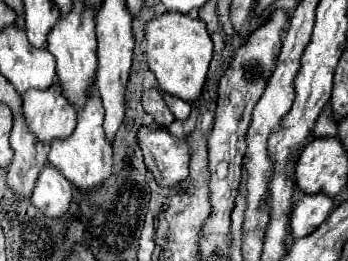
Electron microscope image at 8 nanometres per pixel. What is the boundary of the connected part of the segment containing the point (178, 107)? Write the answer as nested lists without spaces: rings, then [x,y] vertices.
[[[163,93],[163,99],[165,99],[167,107],[171,109],[171,113],[175,115],[175,119],[183,121],[183,119],[187,119],[187,117],[189,117],[189,111],[191,111],[191,105],[189,105],[187,101],[183,101],[183,99],[175,97],[175,95],[169,95],[169,93]]]

